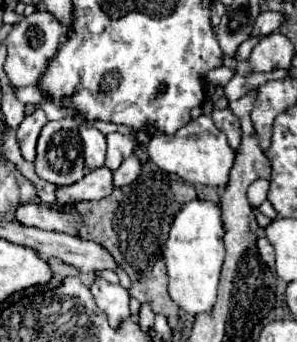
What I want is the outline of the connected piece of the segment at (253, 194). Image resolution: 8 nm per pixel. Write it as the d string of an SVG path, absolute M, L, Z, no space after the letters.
M255 180L251 186L249 186L249 192L247 192L247 198L249 202L257 208L265 198L267 198L267 192L269 192L269 180Z

